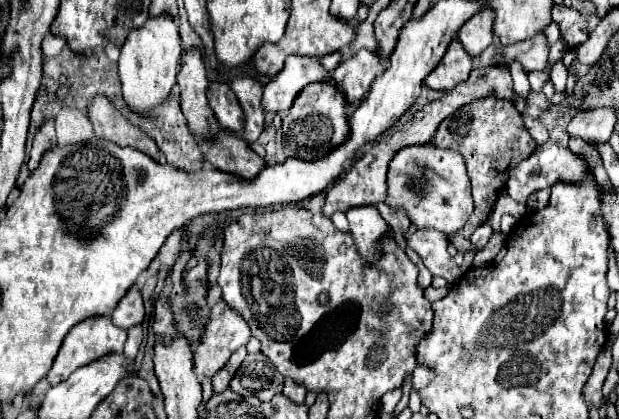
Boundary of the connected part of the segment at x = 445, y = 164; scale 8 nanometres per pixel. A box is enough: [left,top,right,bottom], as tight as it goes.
[386,142,474,234]

